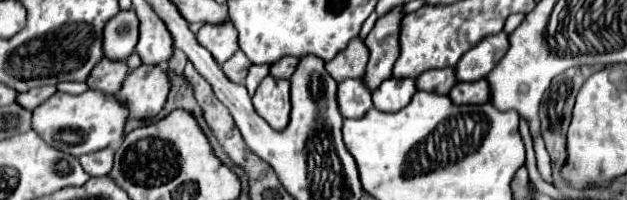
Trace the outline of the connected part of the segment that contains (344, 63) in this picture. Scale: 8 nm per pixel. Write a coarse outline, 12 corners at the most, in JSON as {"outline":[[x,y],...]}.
{"outline":[[360,36],[326,62],[336,82],[362,78],[370,52]]}

